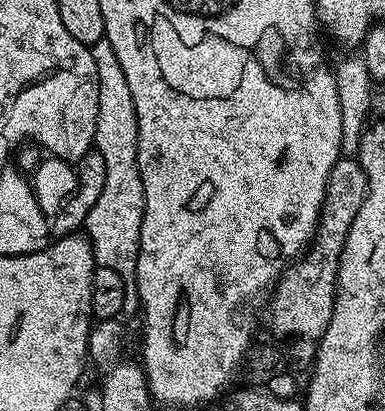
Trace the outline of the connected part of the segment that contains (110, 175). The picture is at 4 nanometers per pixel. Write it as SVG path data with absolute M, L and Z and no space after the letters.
M104 37L101 41L90 44L93 61L97 65L97 129L95 130L94 150L105 157L105 189L101 189L101 197L97 197L97 205L89 209L89 217L85 224L85 238L91 243L96 264L105 269L113 269L113 273L121 273L128 281L134 280L141 241L141 221L145 209L145 193L139 176L137 165L137 109L133 109L133 93L129 93L129 85L125 85L125 72L117 61L117 53L113 53L113 45Z

